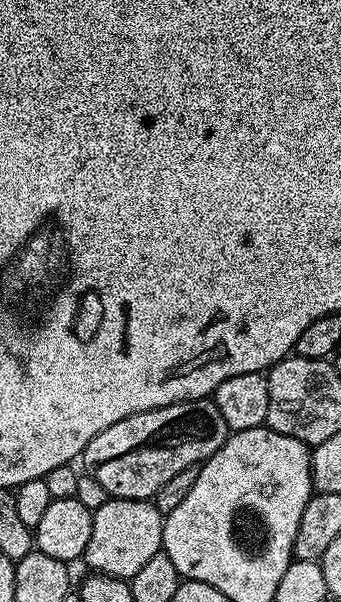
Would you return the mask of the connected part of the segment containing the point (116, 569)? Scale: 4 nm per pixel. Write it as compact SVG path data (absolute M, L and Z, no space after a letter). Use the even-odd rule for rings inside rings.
M109 498L92 513L90 545L86 545L82 559L88 562L88 571L98 575L109 575L115 579L131 581L134 573L150 561L150 557L161 554L164 545L164 520L155 502L147 499L113 499Z

